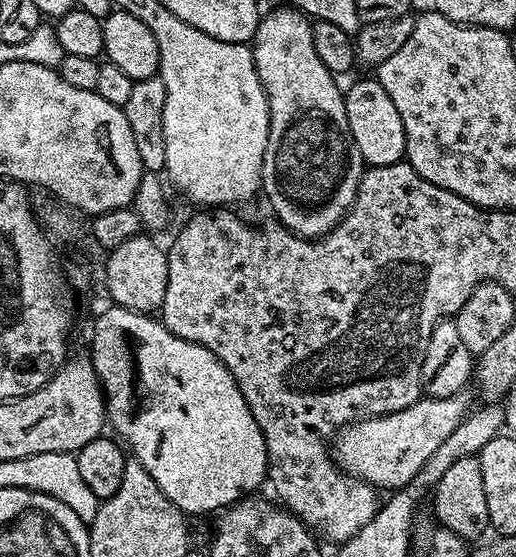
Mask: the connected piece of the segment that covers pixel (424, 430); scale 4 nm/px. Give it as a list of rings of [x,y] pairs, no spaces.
[[[464,392],[453,397],[422,396],[420,401],[403,411],[354,421],[336,434],[331,445],[331,456],[337,462],[338,469],[378,490],[404,489],[417,477],[423,463],[431,459],[433,452],[442,446],[451,431],[455,431],[455,427],[465,420],[471,409],[465,396]]]

